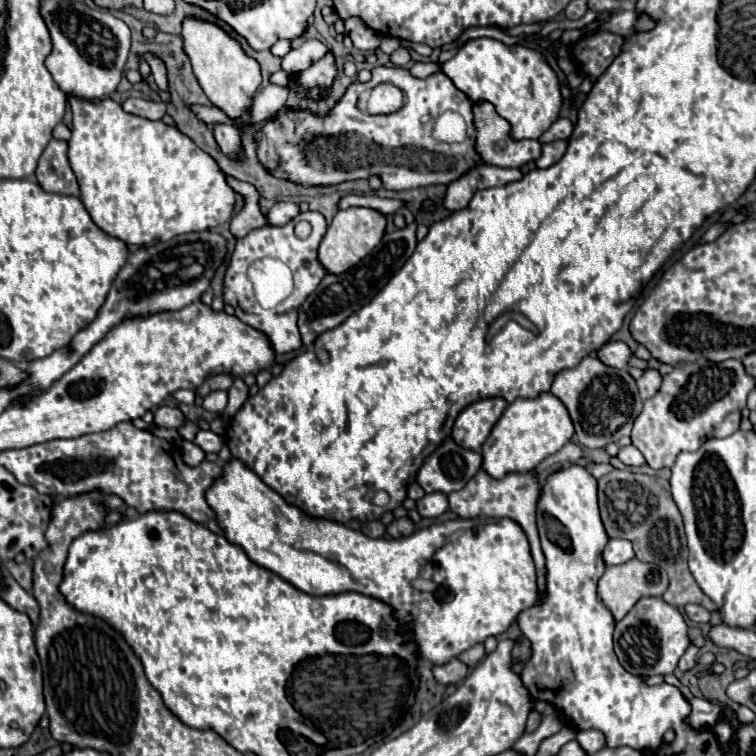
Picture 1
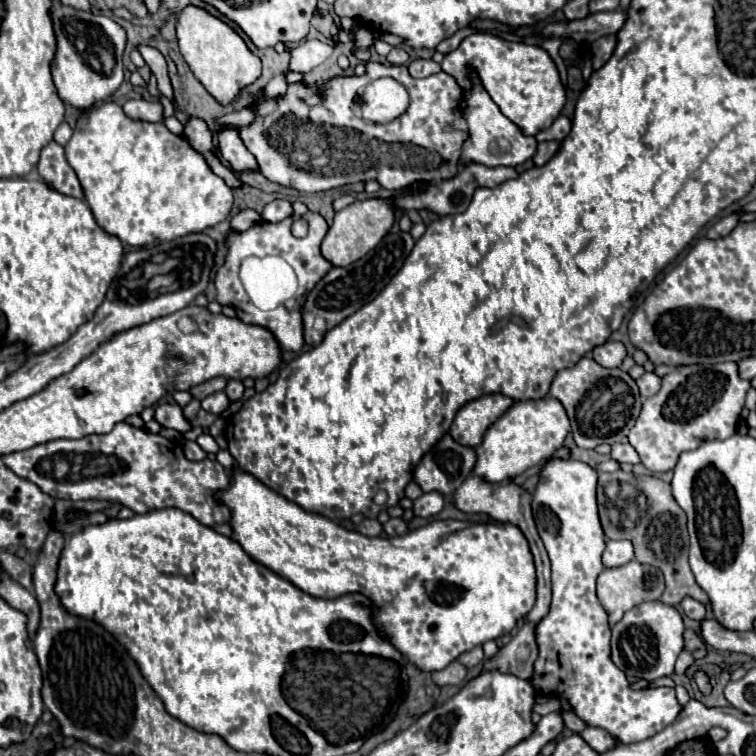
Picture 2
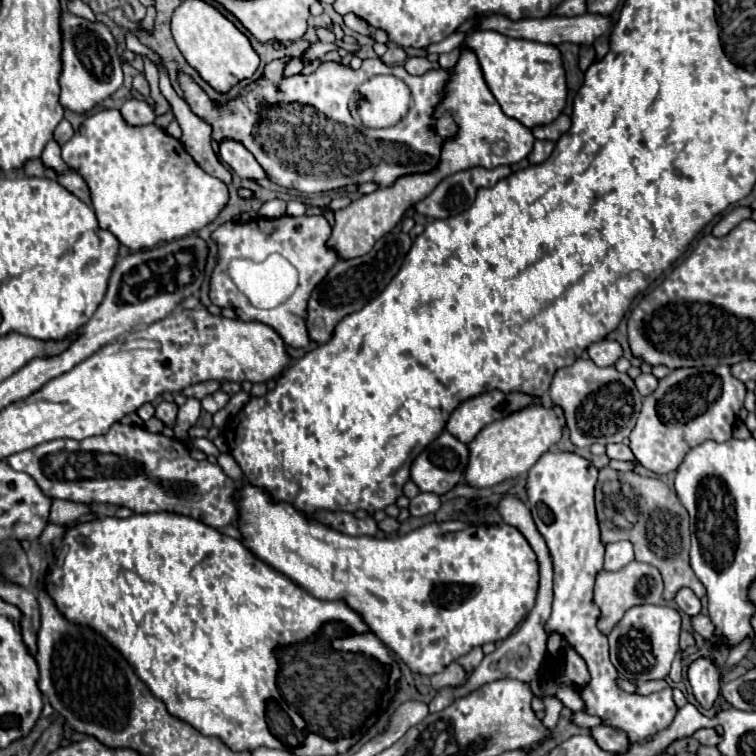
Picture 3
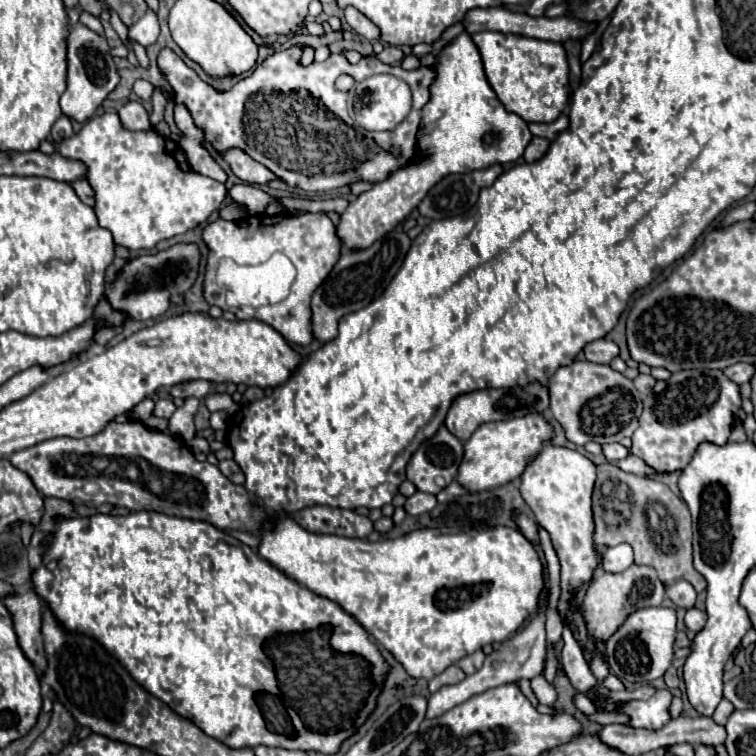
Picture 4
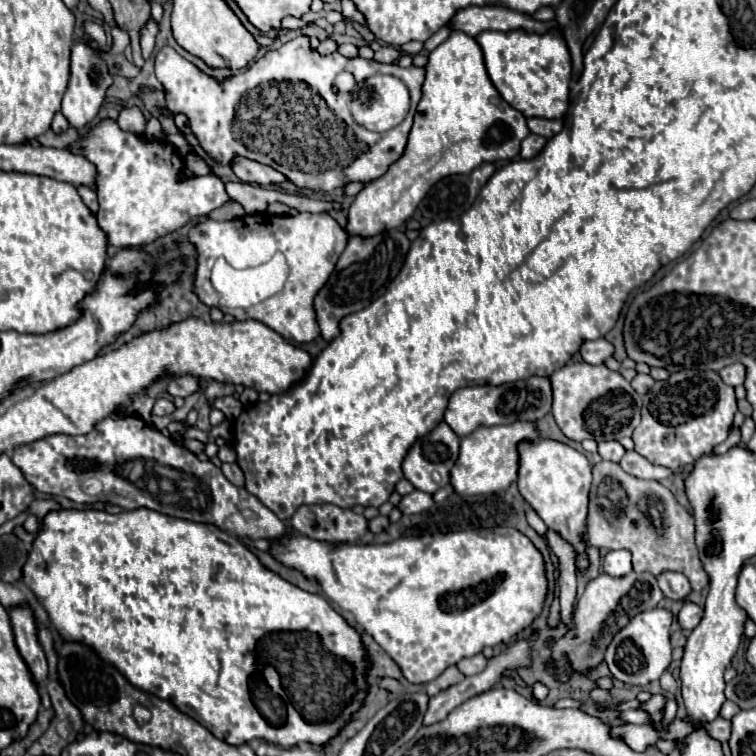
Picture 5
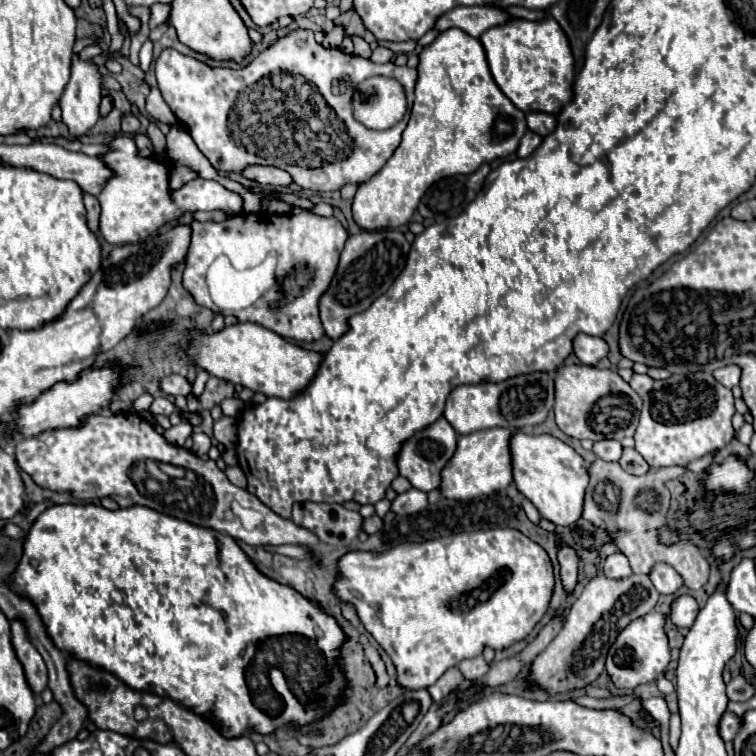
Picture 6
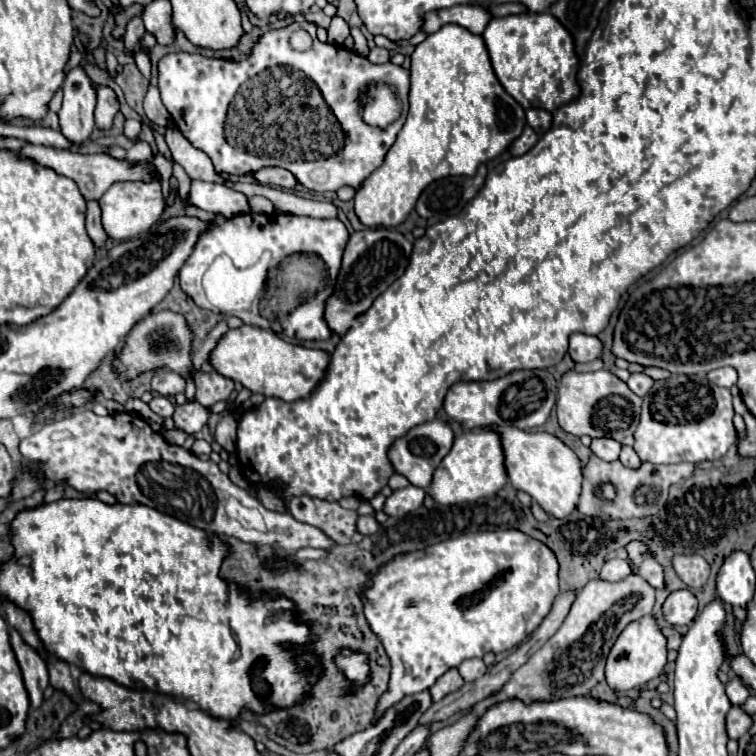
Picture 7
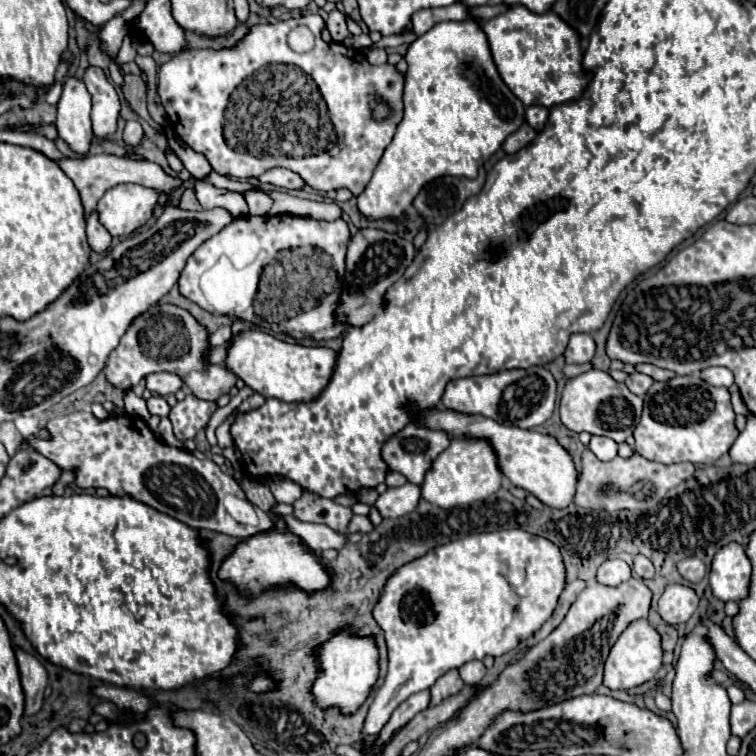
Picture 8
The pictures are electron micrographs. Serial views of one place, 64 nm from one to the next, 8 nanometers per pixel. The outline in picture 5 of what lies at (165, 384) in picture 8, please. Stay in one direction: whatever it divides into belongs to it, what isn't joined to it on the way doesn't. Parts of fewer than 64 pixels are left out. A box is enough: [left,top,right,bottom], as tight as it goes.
[168,376,198,398]

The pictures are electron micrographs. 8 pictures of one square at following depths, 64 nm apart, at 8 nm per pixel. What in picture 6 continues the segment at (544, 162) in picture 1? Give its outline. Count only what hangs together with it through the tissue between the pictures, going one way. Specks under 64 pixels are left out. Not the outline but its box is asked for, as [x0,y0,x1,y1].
[516,130,542,158]

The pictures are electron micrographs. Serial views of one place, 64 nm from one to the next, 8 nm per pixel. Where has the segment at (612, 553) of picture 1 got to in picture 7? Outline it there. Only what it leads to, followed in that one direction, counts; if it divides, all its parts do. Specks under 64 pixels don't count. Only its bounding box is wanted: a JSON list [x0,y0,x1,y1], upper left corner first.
[600,558,632,582]

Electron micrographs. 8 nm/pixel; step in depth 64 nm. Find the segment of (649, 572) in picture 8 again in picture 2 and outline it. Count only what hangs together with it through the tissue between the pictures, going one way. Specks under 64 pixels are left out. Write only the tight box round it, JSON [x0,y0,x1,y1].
[680,596,706,622]

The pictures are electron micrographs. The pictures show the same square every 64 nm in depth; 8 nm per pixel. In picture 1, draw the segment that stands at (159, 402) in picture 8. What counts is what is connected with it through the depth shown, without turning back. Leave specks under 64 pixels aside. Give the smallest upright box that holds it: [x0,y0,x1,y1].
[154,406,184,428]

